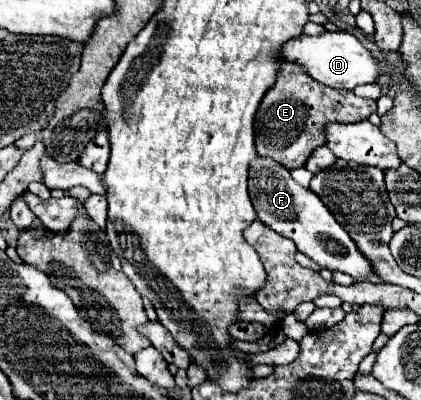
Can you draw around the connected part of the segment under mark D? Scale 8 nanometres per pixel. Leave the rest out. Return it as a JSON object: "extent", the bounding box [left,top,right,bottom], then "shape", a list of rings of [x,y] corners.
{"extent":[282,33,382,91],"shape":[[[322,33],[316,37],[298,37],[292,43],[286,43],[282,47],[282,59],[294,61],[302,65],[310,77],[316,81],[332,87],[332,89],[348,89],[352,91],[358,85],[376,83],[376,79],[382,75],[382,63],[376,61],[376,57],[350,33]]]}

